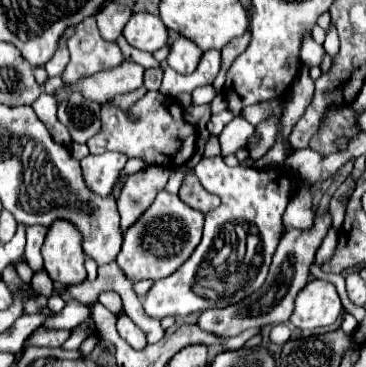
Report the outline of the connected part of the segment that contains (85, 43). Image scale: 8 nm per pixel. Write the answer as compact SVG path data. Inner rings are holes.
M93 16L77 24L77 36L67 42L67 48L71 52L71 60L63 72L65 84L75 84L101 70L115 68L125 60L115 42L105 42L99 36Z

